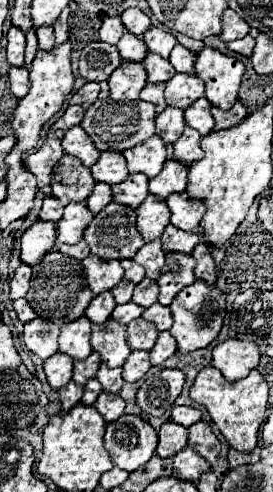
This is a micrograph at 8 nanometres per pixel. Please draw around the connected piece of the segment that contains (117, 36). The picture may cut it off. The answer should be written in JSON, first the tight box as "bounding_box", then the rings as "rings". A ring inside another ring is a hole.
{"bounding_box":[99,16,125,44],"rings":[[[107,16],[107,20],[103,20],[101,30],[99,30],[99,40],[107,42],[107,44],[117,44],[121,40],[121,36],[125,34],[123,22],[119,16]]]}

